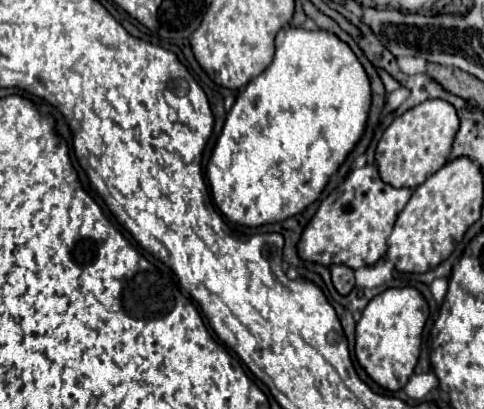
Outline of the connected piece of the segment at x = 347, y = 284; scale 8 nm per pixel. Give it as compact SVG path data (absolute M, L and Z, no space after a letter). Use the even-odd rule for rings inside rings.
M332 265L332 283L340 295L348 295L354 289L354 271L346 265Z

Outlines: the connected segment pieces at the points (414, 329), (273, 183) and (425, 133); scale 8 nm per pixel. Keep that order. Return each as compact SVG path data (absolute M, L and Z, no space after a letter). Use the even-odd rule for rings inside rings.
M394 287L376 295L366 309L362 311L360 321L356 323L356 357L364 371L384 389L398 391L402 389L414 373L422 329L428 319L428 303L422 293L414 287Z
M284 27L276 35L274 61L236 97L212 151L206 177L218 209L236 225L258 227L284 221L312 205L332 173L364 133L370 111L370 81L354 51L330 31Z
M428 99L396 117L376 147L376 165L384 183L392 187L418 187L436 173L450 155L460 119L456 109L442 99Z

